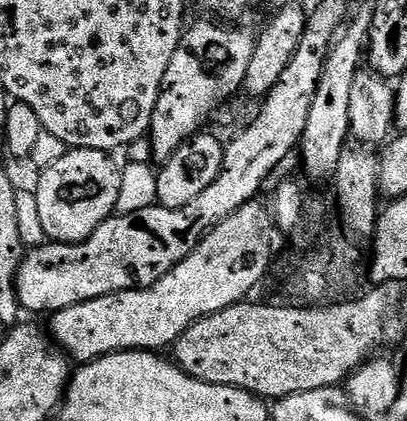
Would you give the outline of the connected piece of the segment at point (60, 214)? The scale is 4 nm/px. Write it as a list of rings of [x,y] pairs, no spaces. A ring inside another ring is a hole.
[[[71,149],[60,160],[45,167],[42,179],[34,190],[36,208],[40,208],[40,224],[44,224],[44,232],[51,242],[79,243],[88,241],[107,218],[118,209],[120,188],[122,187],[122,171],[119,163],[114,163],[105,150],[76,150]]]

